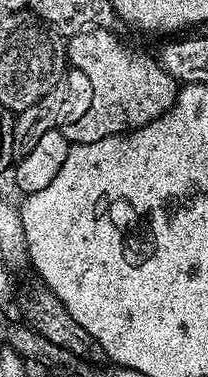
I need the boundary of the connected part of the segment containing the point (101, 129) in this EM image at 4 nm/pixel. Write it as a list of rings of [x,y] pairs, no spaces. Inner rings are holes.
[[[94,27],[71,36],[66,43],[66,59],[88,78],[87,90],[92,96],[90,109],[62,130],[69,144],[93,143],[102,137],[137,131],[150,121],[162,117],[176,103],[178,84],[166,73],[159,58],[143,55],[123,47],[111,30]]]

